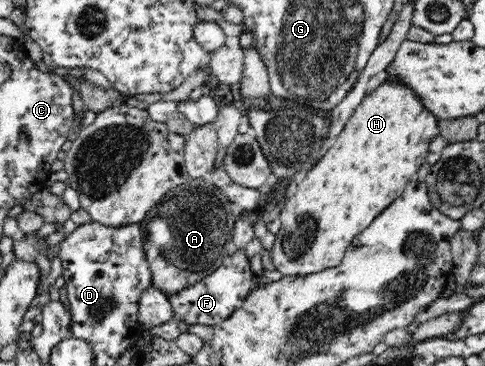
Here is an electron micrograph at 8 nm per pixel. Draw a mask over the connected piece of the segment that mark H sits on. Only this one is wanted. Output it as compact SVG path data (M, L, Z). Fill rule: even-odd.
M390 79L383 80L383 83L378 86L378 89L370 96L366 96L362 104L354 111L354 114L348 119L341 133L334 140L333 147L330 147L318 163L314 165L302 178L299 178L296 192L286 200L285 205L282 207L280 219L280 231L277 232L276 239L270 249L271 261L273 266L283 276L289 277L306 277L308 275L322 272L327 268L338 266L343 259L344 252L350 246L352 240L360 235L368 225L383 211L388 208L404 192L405 186L408 181L416 177L417 170L427 162L426 154L428 154L428 144L430 138L438 136L438 118L434 117L430 111L424 109L422 102L409 90L404 84L399 82L391 82Z

